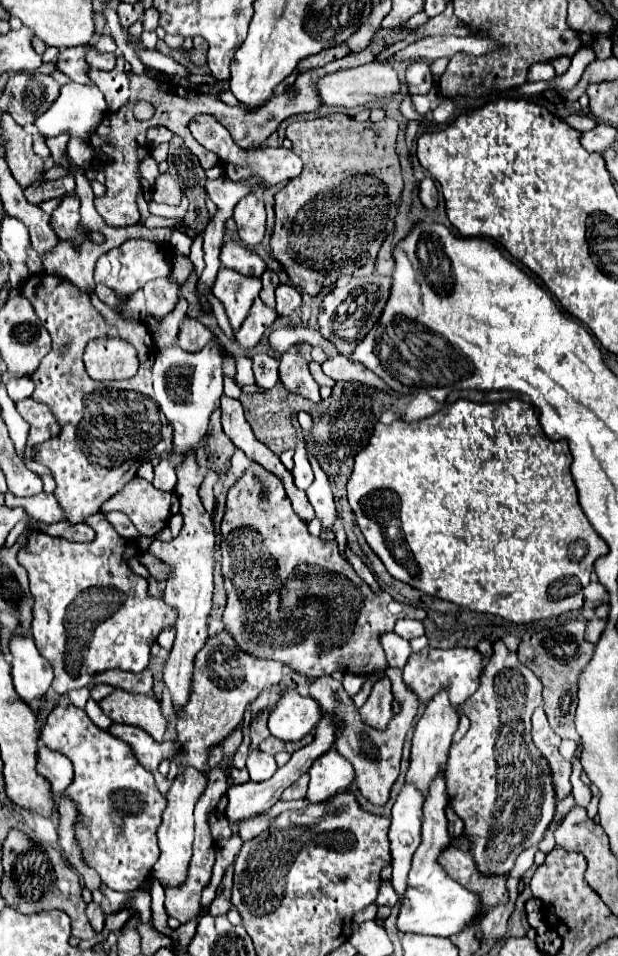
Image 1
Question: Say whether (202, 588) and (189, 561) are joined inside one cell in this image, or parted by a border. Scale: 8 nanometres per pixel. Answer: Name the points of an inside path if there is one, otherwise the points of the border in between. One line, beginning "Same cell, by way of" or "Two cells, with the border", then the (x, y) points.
Same cell, by way of (202, 572)

